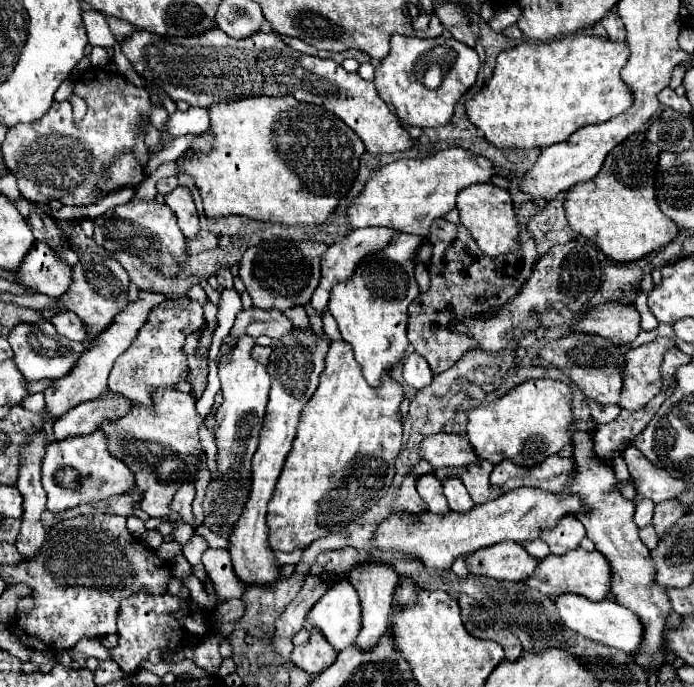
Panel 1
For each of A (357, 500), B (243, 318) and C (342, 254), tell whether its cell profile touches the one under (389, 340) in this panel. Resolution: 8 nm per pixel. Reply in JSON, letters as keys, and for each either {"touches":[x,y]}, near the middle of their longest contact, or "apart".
{"A":{"touches":[361,368]},"B":"apart","C":{"touches":[356,269]}}

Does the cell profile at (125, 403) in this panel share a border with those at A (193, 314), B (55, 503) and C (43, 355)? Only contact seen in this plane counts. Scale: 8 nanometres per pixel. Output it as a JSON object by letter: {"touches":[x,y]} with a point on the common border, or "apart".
{"A":{"touches":[124,395]},"B":{"touches":[76,435]},"C":"apart"}

